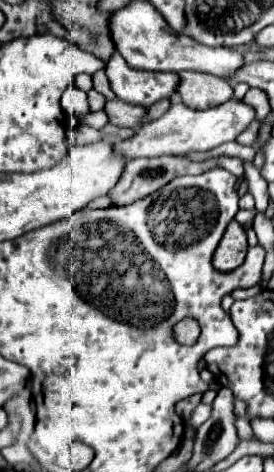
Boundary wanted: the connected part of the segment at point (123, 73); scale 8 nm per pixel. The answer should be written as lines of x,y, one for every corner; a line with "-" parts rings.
119,52
111,56
105,70
115,96
143,108
173,96
179,84
179,76
173,72
145,72
129,68

